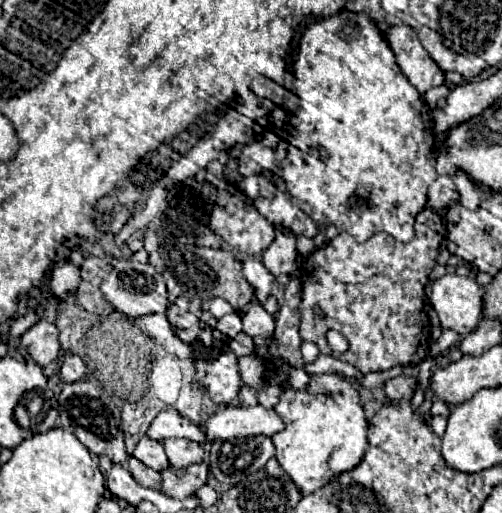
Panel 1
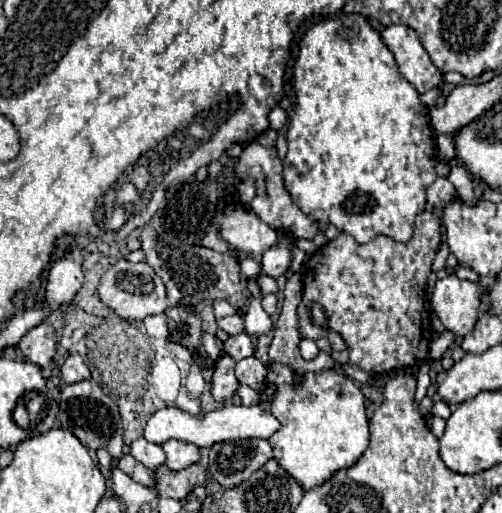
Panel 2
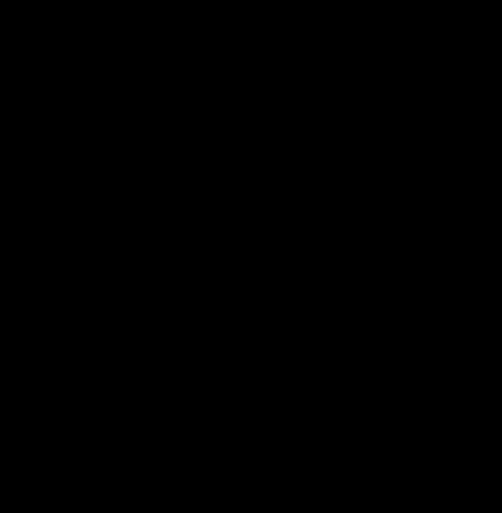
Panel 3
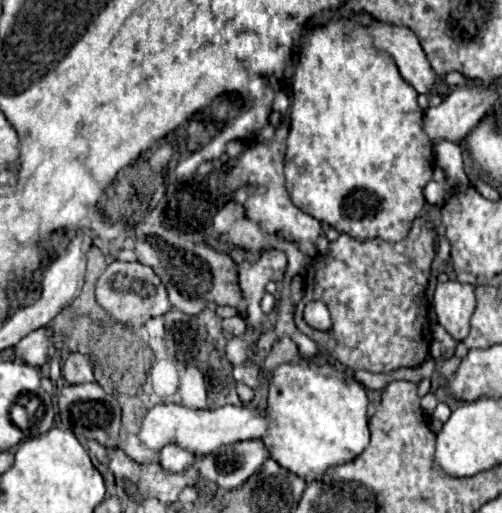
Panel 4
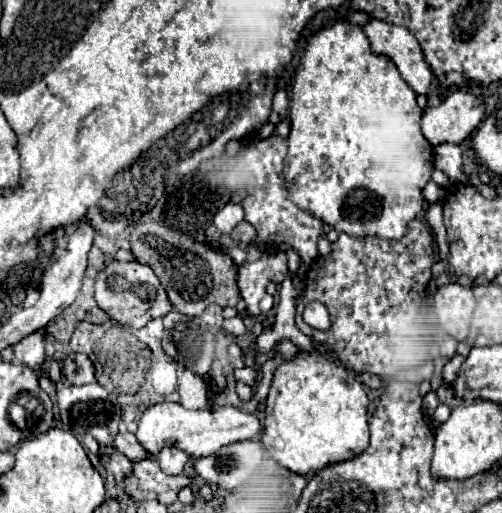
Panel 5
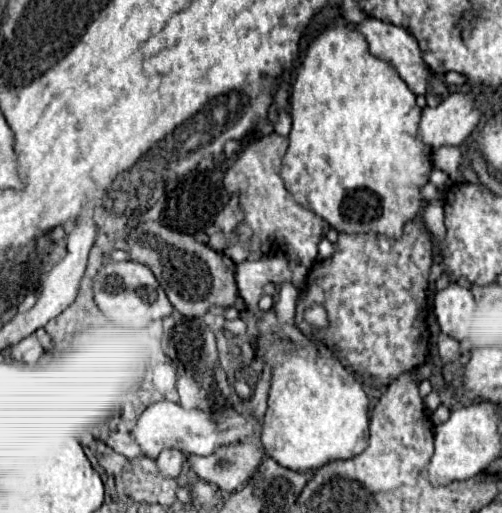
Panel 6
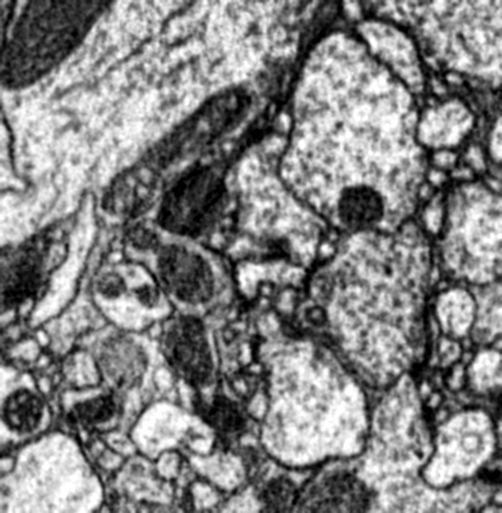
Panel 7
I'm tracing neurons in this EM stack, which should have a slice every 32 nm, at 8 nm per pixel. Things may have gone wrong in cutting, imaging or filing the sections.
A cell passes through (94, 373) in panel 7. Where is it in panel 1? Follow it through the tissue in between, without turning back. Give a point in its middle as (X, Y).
(74, 369)

